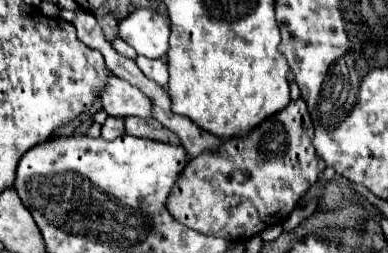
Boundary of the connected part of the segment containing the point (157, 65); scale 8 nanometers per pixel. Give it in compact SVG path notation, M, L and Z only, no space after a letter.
M137 56L137 60L135 60L137 64L139 64L139 68L141 68L141 72L147 76L147 78L151 78L153 82L157 82L157 84L161 84L163 88L167 88L167 84L169 84L169 72L167 72L167 60L147 60L145 56Z

